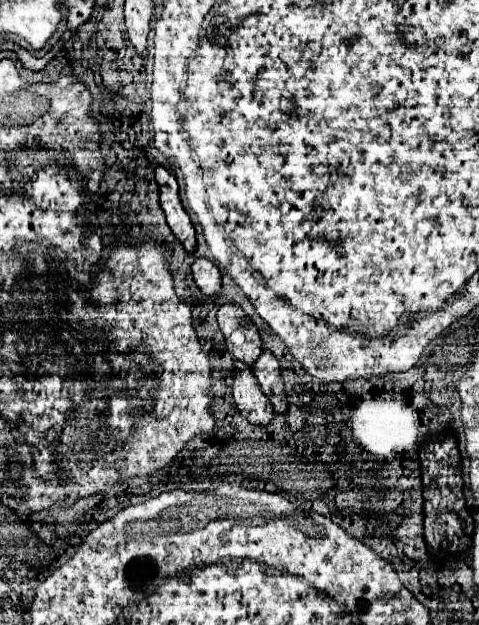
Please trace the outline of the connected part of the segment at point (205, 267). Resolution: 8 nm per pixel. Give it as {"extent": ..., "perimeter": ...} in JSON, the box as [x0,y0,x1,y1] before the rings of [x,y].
{"extent":[193,259,221,297],"perimeter":[[[197,259],[193,263],[193,281],[207,297],[221,293],[221,273],[209,259]]]}

